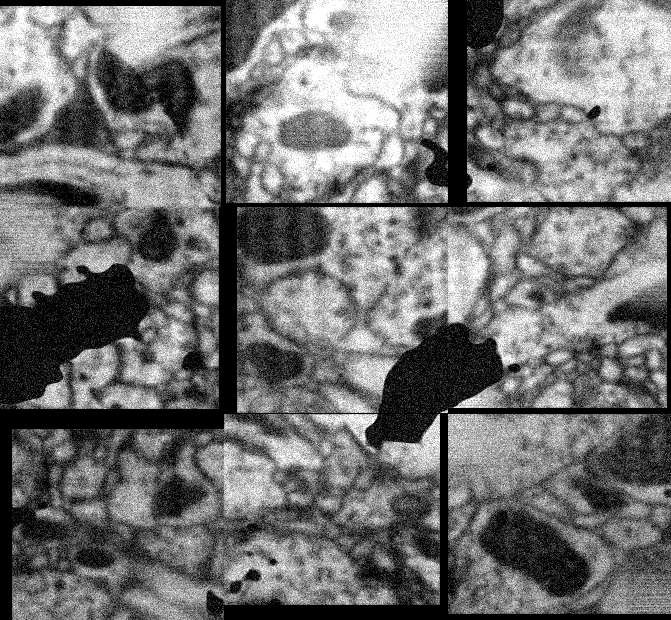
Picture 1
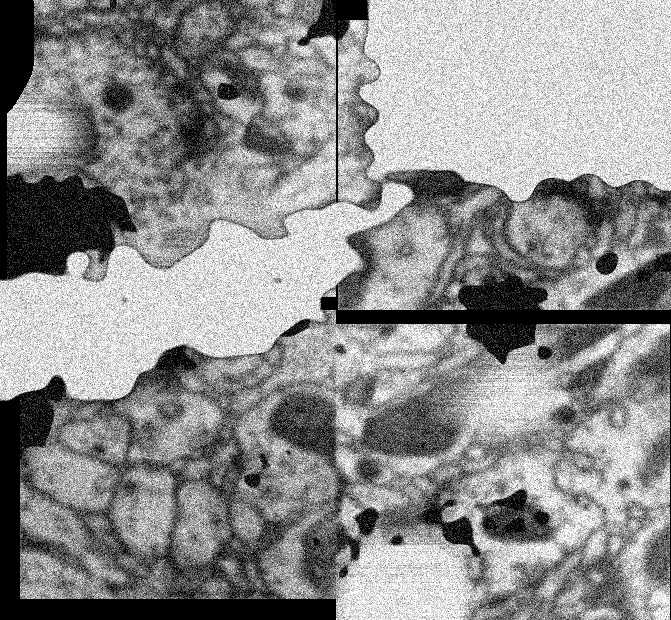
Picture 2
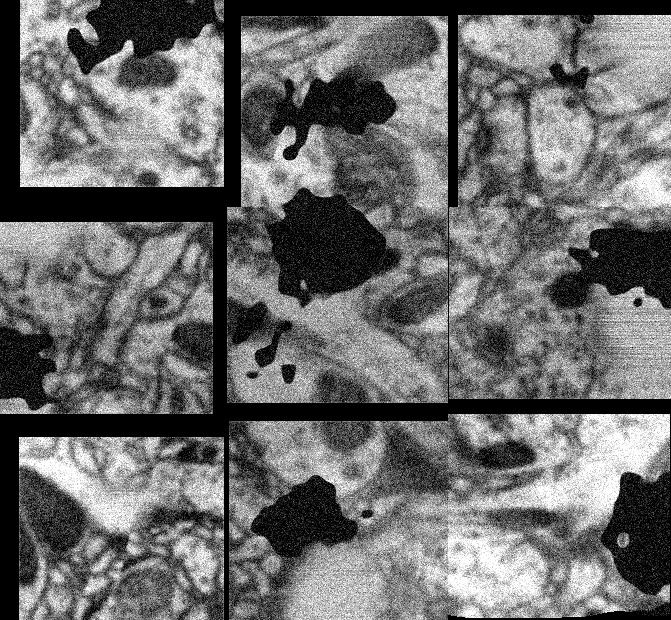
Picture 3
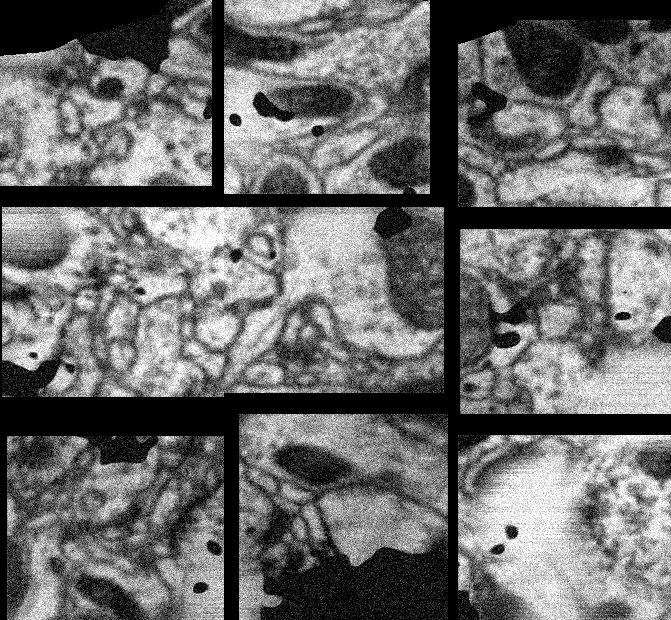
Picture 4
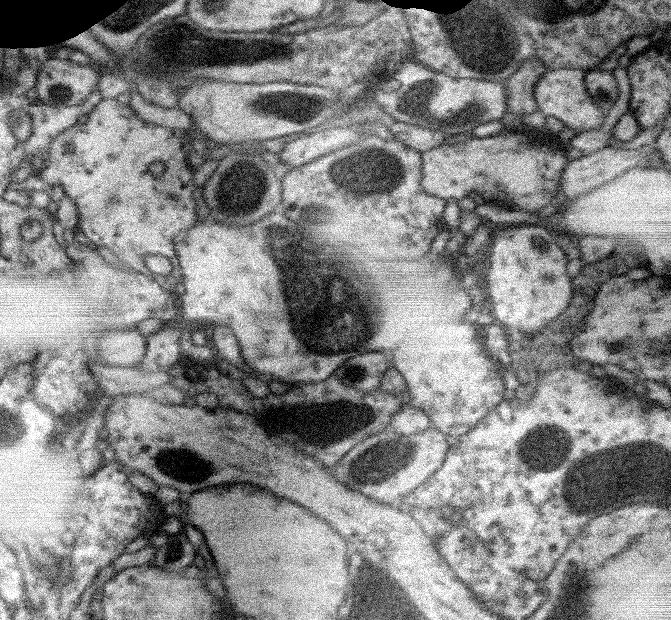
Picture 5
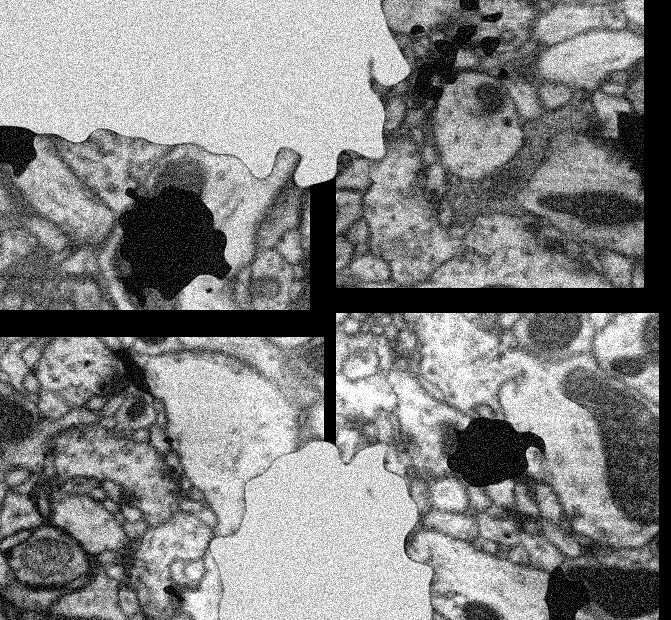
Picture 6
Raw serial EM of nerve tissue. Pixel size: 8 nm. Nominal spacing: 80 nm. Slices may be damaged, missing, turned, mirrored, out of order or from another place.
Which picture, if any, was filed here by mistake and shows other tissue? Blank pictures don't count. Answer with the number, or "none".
none

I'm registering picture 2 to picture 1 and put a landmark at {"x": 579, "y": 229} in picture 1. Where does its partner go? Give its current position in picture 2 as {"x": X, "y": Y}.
{"x": 541, "y": 221}

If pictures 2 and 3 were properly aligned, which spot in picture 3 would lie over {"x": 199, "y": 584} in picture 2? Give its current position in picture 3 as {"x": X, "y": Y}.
{"x": 508, "y": 199}

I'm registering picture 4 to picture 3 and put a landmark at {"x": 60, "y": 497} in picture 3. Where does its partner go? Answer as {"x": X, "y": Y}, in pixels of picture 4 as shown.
{"x": 147, "y": 608}

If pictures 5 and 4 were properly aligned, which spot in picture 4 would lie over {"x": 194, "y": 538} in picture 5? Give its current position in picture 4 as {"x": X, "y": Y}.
{"x": 318, "y": 536}

